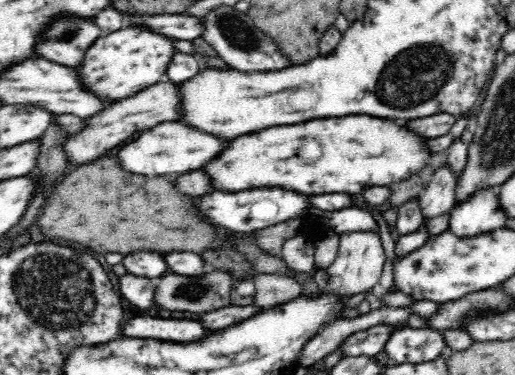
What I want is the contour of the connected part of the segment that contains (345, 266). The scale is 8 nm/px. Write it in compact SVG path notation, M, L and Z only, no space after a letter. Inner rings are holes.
M350 231L339 234L339 250L336 260L325 269L316 269L313 280L321 291L333 293L337 297L351 297L368 291L370 287L379 288L379 279L386 261L378 231Z

